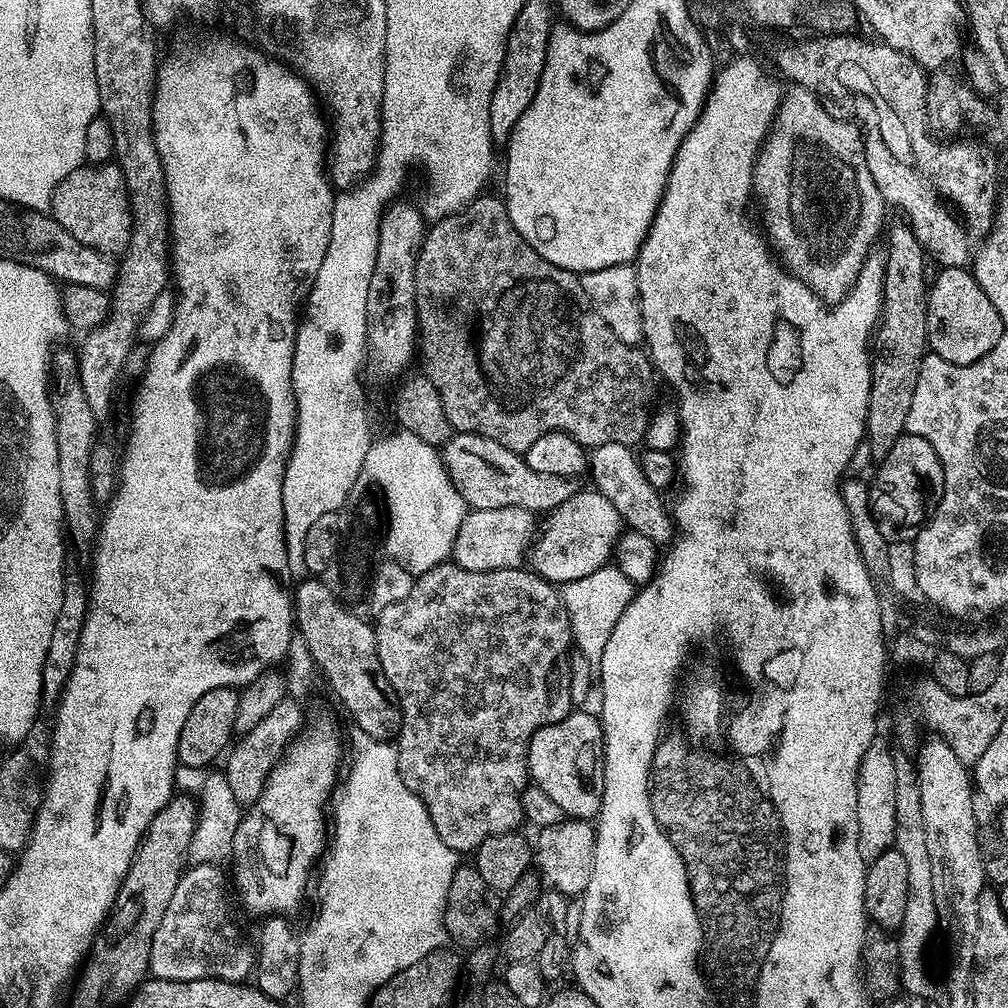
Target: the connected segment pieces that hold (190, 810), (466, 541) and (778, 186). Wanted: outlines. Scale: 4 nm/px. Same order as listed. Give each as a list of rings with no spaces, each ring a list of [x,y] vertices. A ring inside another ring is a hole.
[[[177,795],[152,820],[107,917],[108,941],[99,945],[100,960],[92,961],[96,968],[112,968],[112,983],[106,993],[109,1001],[127,1001],[149,975],[152,939],[185,871],[184,860],[189,859],[188,847],[196,829],[198,804],[188,796]]]
[[[506,506],[504,509],[472,510],[465,515],[458,530],[452,544],[451,559],[460,568],[479,572],[519,568],[525,563],[537,535],[538,516],[530,509]]]
[[[792,86],[789,89],[789,92],[787,89],[783,93],[772,128],[756,158],[756,169],[752,175],[754,196],[757,201],[760,199],[760,208],[764,211],[762,228],[766,239],[783,267],[812,287],[821,300],[829,305],[839,304],[859,279],[868,260],[868,251],[885,231],[886,205],[874,182],[874,174],[870,174],[864,153],[866,140],[860,137],[859,130],[844,120],[835,120],[820,105],[811,87]],[[836,216],[840,216],[840,248],[828,240],[828,236],[836,232]]]

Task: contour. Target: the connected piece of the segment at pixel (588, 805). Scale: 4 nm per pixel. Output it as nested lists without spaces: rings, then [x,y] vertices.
[[[574,710],[562,722],[539,728],[528,747],[528,774],[533,785],[554,798],[563,815],[591,821],[599,817],[604,794],[604,725],[588,710]]]

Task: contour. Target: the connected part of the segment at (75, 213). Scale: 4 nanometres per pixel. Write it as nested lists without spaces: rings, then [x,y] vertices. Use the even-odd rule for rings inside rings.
[[[115,162],[97,164],[95,166],[81,166],[76,168],[54,190],[50,215],[62,225],[78,242],[99,252],[120,254],[132,242],[132,209],[128,203],[128,186],[120,165]]]

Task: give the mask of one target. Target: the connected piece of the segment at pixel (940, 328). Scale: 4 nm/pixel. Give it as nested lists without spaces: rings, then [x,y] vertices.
[[[941,267],[940,273],[936,276],[936,281],[931,281],[928,288],[928,348],[935,355],[946,358],[946,362],[955,364],[973,364],[982,359],[994,346],[998,346],[998,338],[1006,330],[1006,325],[994,310],[994,302],[986,298],[986,290],[978,286],[975,275],[968,268],[946,268]]]

